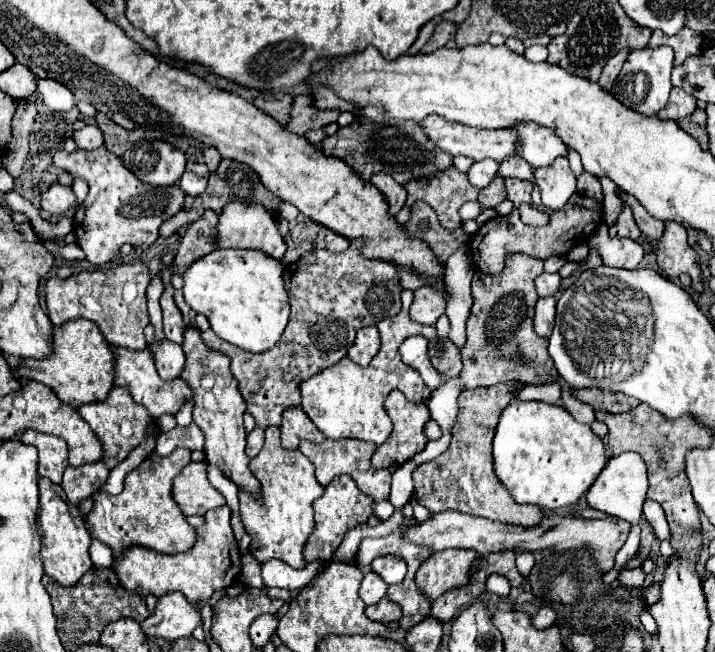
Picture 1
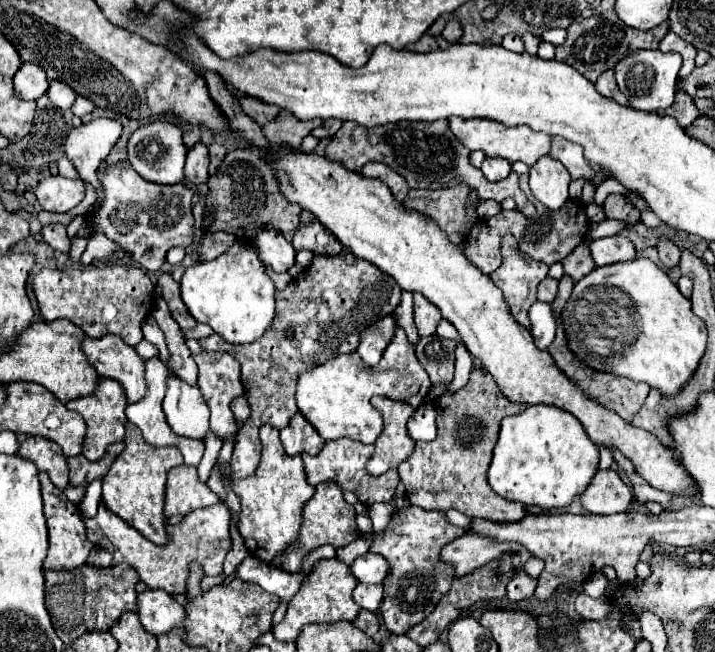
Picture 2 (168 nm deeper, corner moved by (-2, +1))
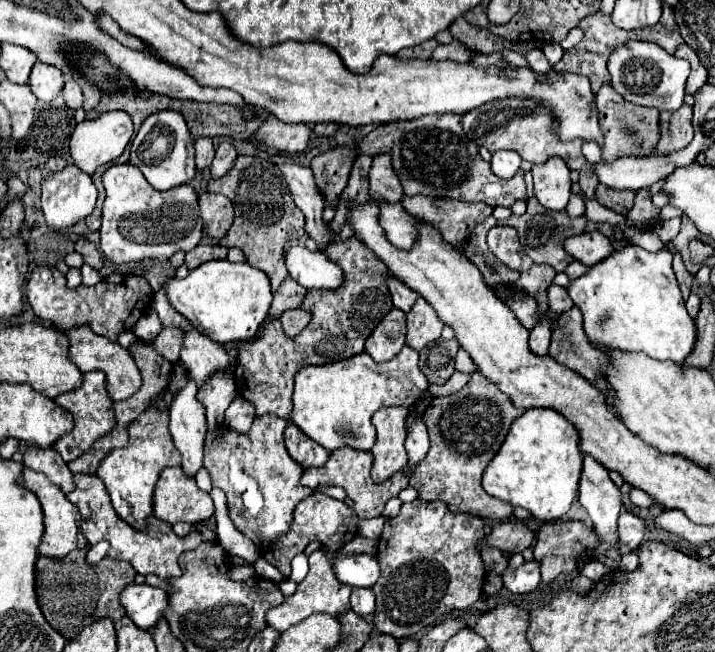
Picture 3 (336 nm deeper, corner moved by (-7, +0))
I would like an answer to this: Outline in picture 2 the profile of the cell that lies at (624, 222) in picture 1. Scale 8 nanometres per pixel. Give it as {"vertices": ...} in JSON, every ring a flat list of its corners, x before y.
{"vertices":[[608,194,604,202,604,210,606,210,606,216,624,220,628,222,628,226,634,226,640,218,640,210,626,196,620,196,620,194]]}

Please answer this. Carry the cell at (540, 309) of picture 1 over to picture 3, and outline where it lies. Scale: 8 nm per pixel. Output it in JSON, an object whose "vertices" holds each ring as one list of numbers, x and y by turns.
{"vertices":[[541,319,537,327,531,329,529,333,531,333,531,339,529,339,531,351,537,355,547,355,549,341,551,341,551,323,547,319]]}

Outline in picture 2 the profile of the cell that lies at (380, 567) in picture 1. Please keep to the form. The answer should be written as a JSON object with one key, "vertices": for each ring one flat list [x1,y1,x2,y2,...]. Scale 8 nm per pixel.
{"vertices":[[372,552,358,556,350,564,352,576,362,584,380,584,382,578,386,578,386,570,388,570,386,560,378,554,372,554]]}

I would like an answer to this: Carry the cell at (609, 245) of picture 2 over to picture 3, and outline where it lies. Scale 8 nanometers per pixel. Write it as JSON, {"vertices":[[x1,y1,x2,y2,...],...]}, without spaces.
{"vertices":[[589,231,589,233,569,237,565,241,565,249,577,261,581,261,583,265,589,265,589,267,601,263,603,259,607,259,607,255,611,255,615,251,611,239,607,239,599,231]]}

